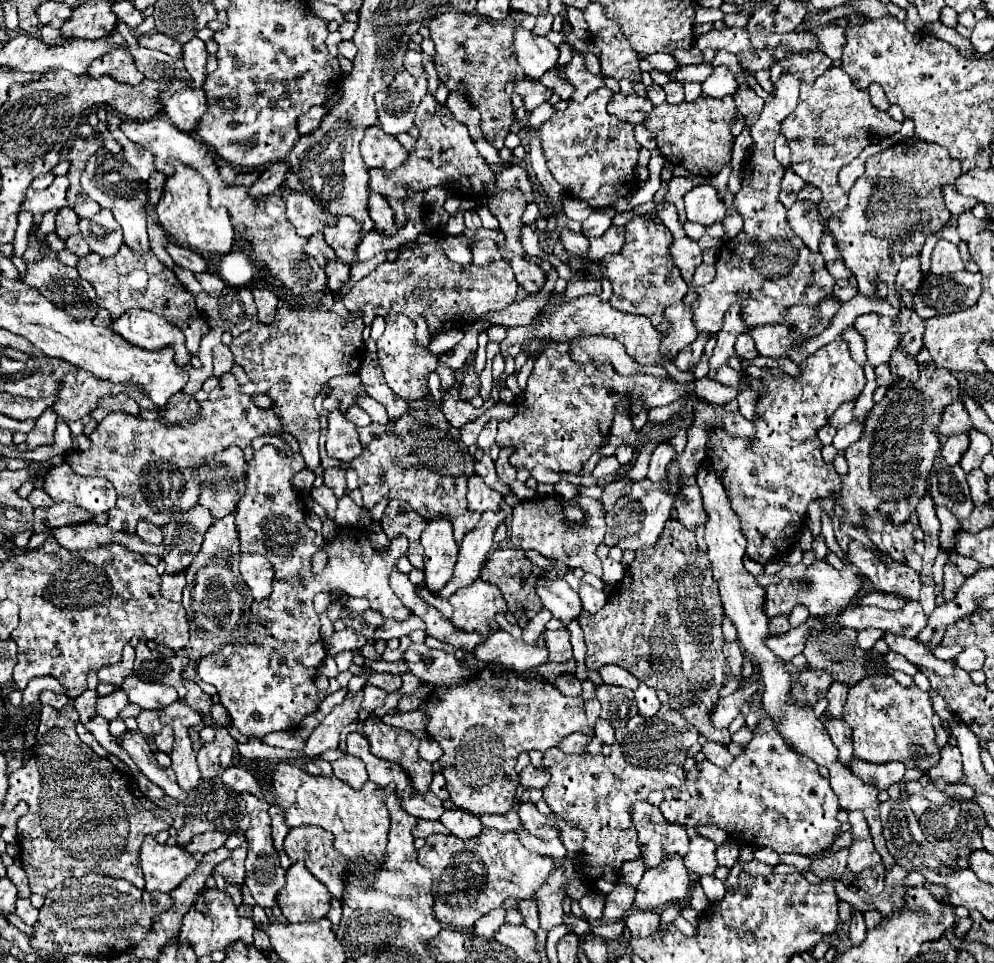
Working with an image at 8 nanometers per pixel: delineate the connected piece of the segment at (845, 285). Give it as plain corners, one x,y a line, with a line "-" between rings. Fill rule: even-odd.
837,280
833,289
833,294
843,303
851,300
856,296
858,290
852,287
848,280

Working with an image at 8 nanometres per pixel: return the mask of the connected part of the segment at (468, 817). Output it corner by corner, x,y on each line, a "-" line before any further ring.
445,811
441,815
441,823
451,831
451,835
459,837
459,839
473,839
481,833
483,825
479,823
479,819
467,811

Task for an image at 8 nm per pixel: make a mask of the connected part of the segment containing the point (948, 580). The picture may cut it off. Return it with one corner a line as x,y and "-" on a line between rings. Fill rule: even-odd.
951,563
945,565
945,583
943,583
943,597
945,597
945,601
955,599
955,593
963,585
963,579
965,577
957,571
955,565
951,565

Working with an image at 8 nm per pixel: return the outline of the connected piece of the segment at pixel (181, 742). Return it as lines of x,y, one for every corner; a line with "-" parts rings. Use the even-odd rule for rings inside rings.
175,719
171,723
173,733
175,733
175,743
173,743
173,753
171,753
171,769
177,773
177,781
179,785
189,791
193,787
197,787
197,783
201,781
201,773
197,769
197,761
195,761
195,751
193,751
193,743
189,739
189,729
181,725
181,719

